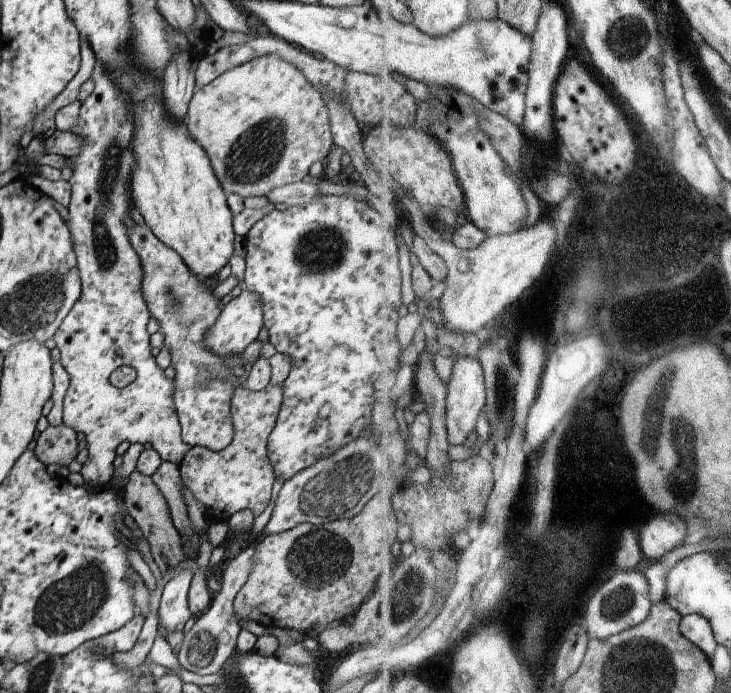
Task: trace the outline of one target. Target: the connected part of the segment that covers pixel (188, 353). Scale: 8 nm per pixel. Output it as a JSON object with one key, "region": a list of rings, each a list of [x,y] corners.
{"region":[[[134,224],[128,228],[130,244],[142,264],[144,278],[142,293],[148,304],[150,317],[158,320],[159,332],[164,334],[164,345],[172,356],[172,368],[176,370],[174,378],[174,407],[181,427],[182,441],[189,447],[200,446],[220,451],[226,448],[234,438],[231,420],[231,401],[233,384],[224,377],[230,373],[221,365],[240,365],[237,356],[232,359],[220,359],[204,346],[204,336],[208,328],[220,316],[223,310],[212,288],[204,284],[203,279],[194,276],[170,248],[162,244],[146,224]]]}

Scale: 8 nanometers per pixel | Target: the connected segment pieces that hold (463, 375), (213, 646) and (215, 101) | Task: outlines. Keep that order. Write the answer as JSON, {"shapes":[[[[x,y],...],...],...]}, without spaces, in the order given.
{"shapes":[[[[462,356],[454,366],[454,378],[449,384],[450,395],[448,398],[448,424],[450,441],[452,445],[465,445],[472,434],[480,428],[482,414],[486,412],[489,404],[488,376],[479,358],[466,358]]],[[[255,548],[242,550],[236,558],[228,564],[222,576],[222,585],[215,589],[214,599],[205,613],[196,617],[196,624],[184,633],[182,648],[177,655],[181,668],[198,675],[211,675],[220,672],[224,664],[236,652],[237,639],[242,631],[242,626],[234,612],[234,600],[240,588],[246,584],[252,572],[252,558]]],[[[266,54],[247,61],[245,64],[236,66],[231,70],[226,70],[226,72],[222,72],[221,76],[218,76],[213,82],[204,86],[204,88],[197,89],[190,102],[184,123],[188,134],[190,134],[190,138],[194,142],[198,142],[200,148],[206,152],[206,156],[208,156],[212,164],[214,174],[216,174],[218,182],[220,182],[225,194],[227,196],[238,194],[243,199],[264,196],[281,186],[303,180],[304,176],[309,174],[309,169],[315,162],[324,164],[326,156],[331,153],[331,150],[335,146],[330,129],[328,110],[326,104],[322,102],[322,97],[316,89],[313,89],[310,82],[305,78],[305,75],[294,67],[294,64],[286,62],[282,56],[278,56],[277,54]]]]}

